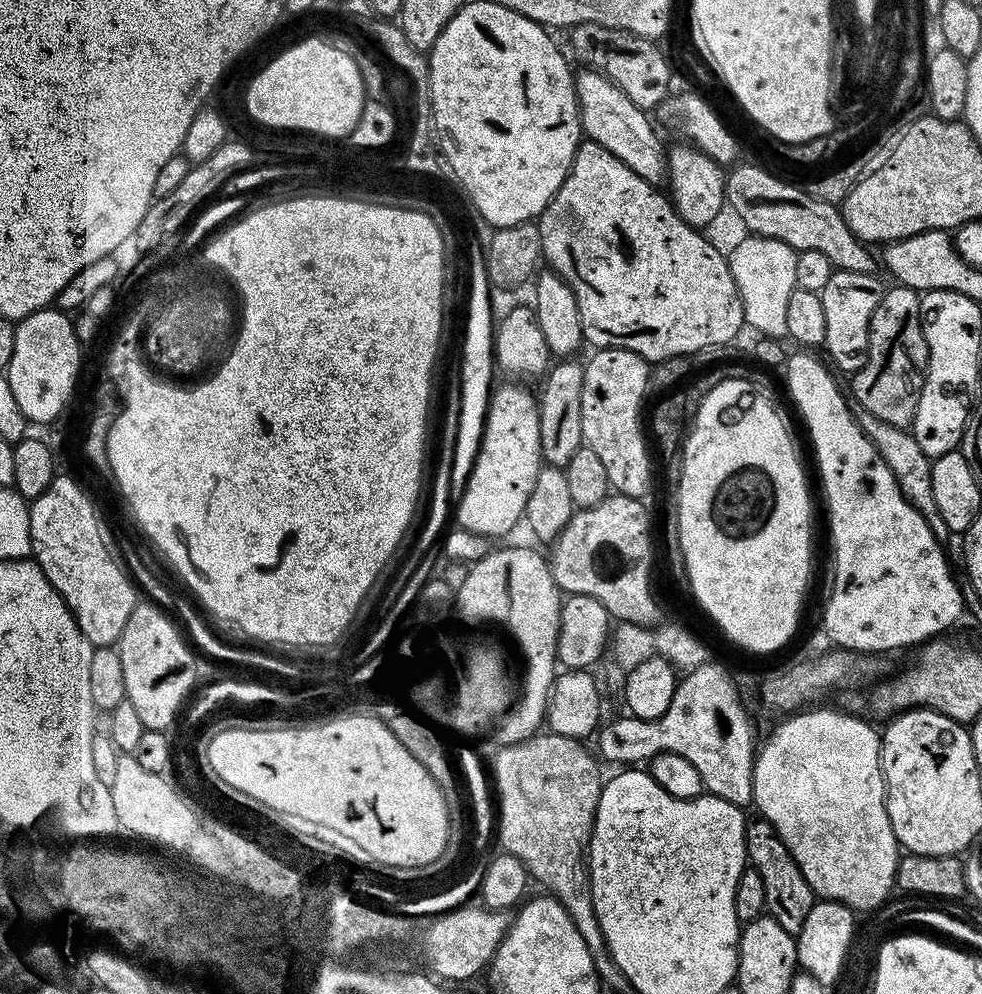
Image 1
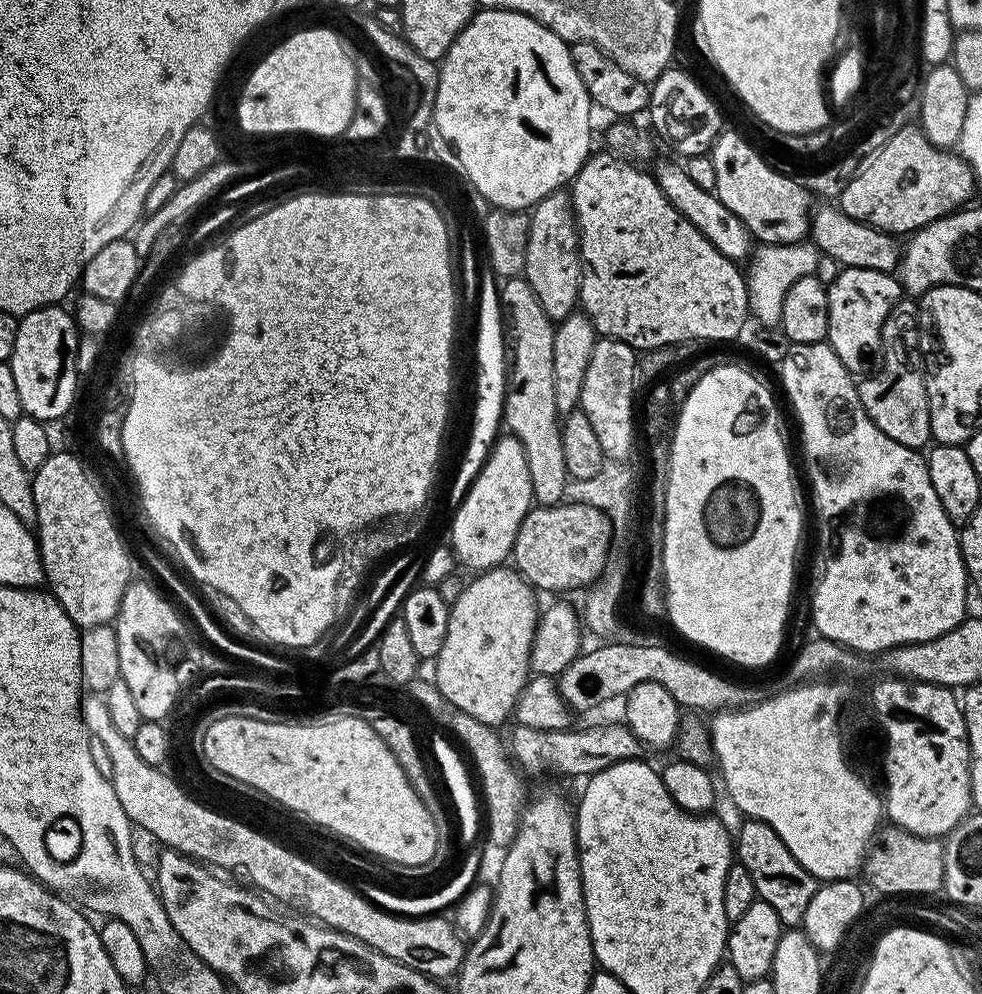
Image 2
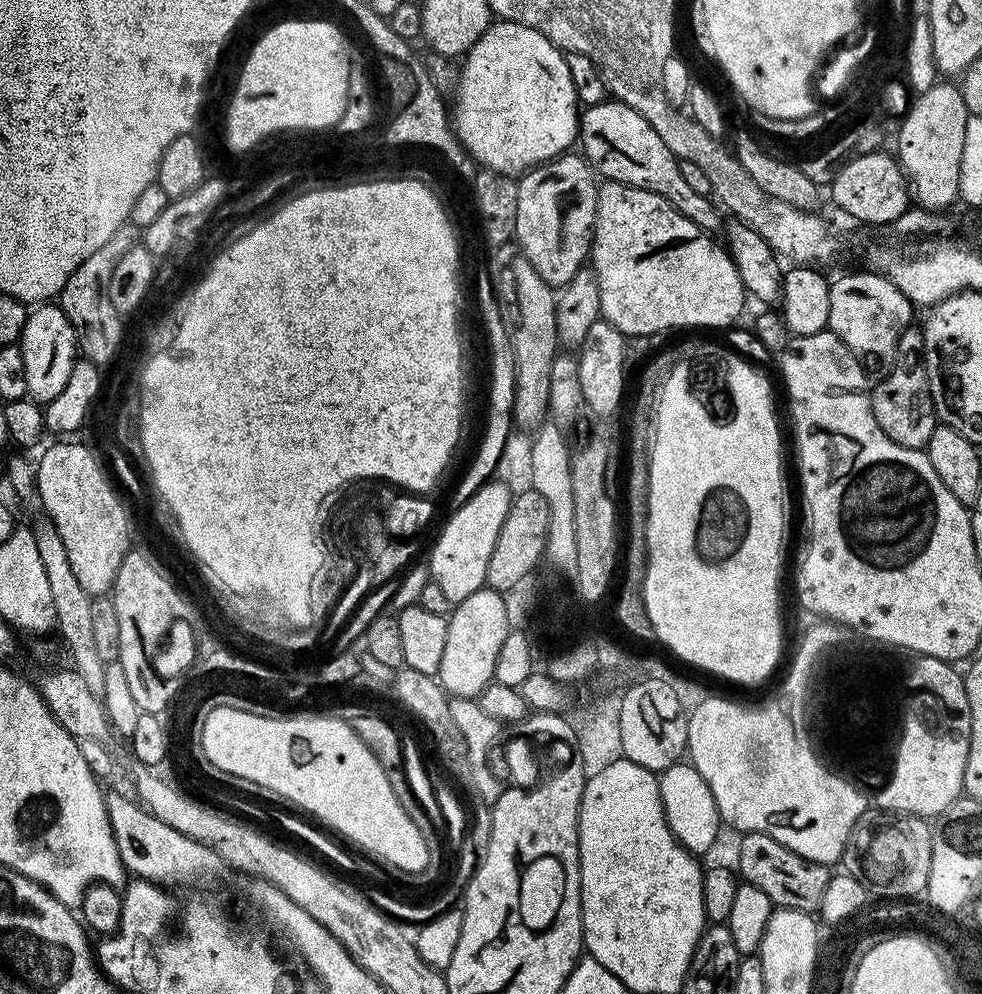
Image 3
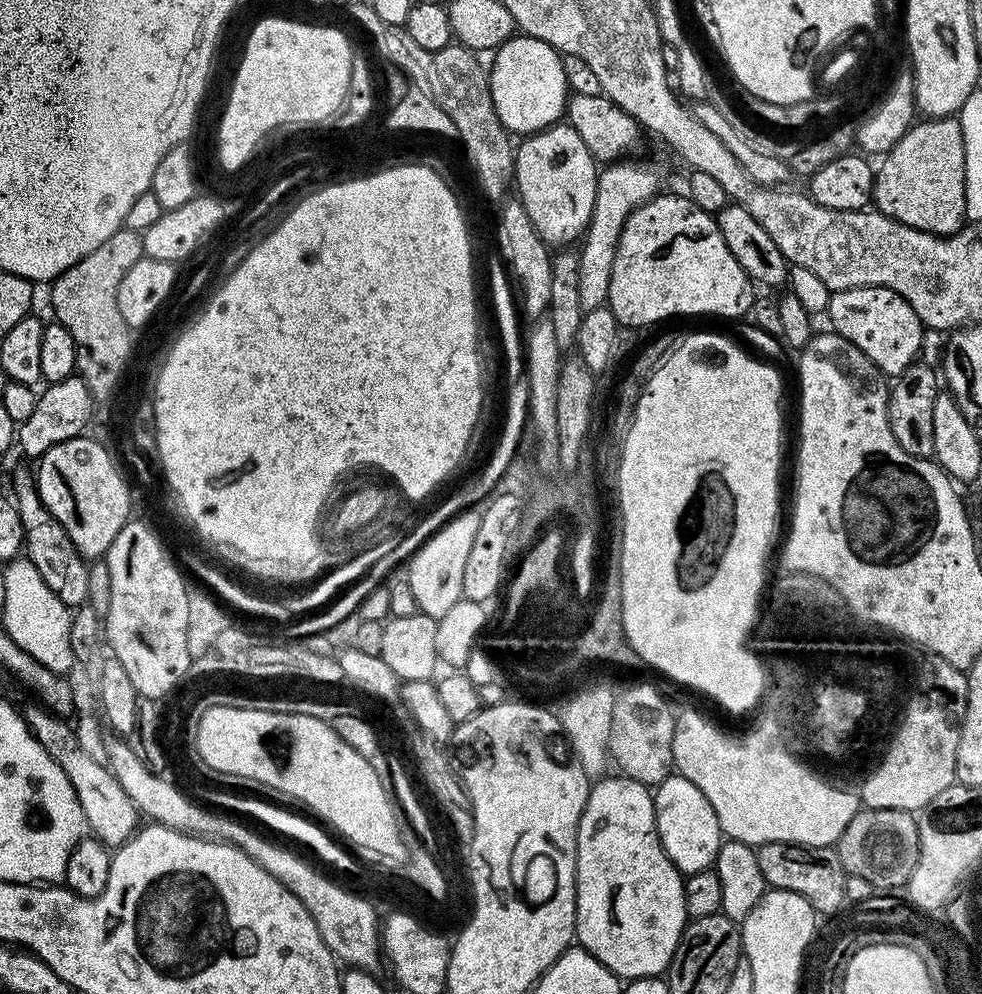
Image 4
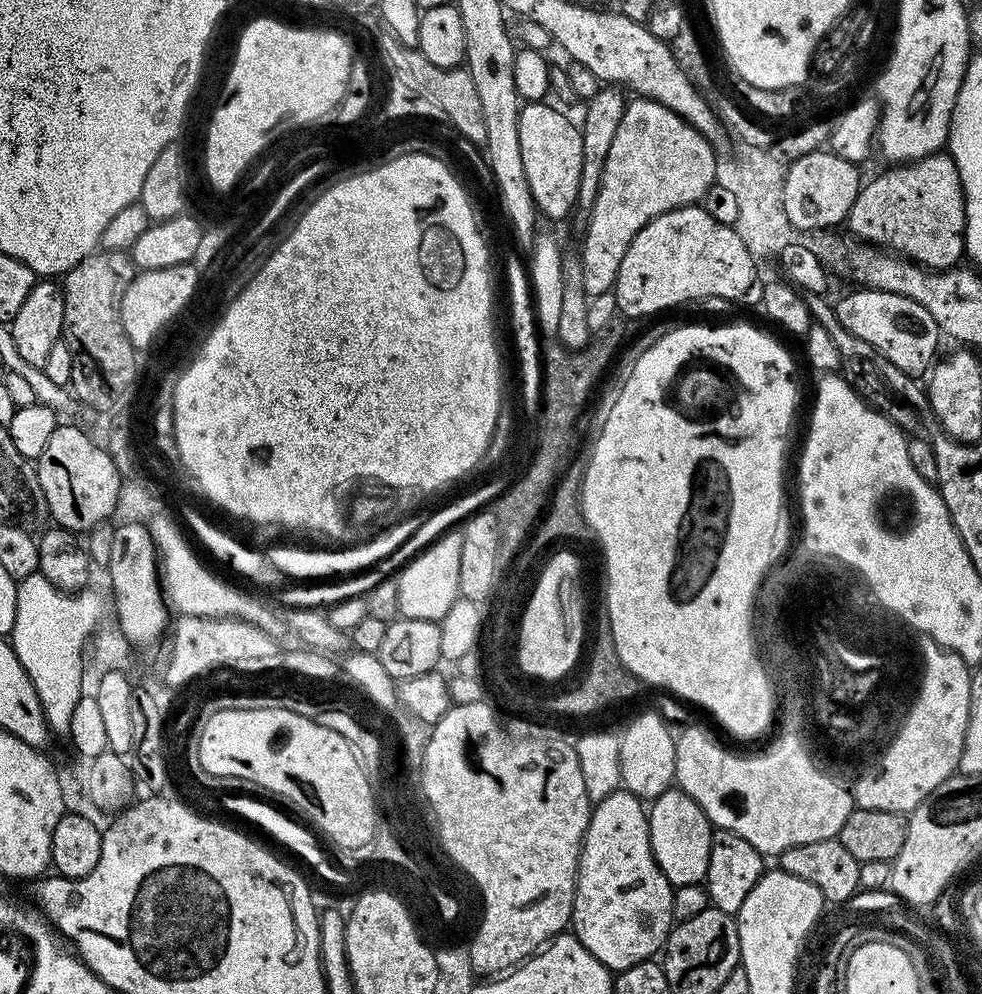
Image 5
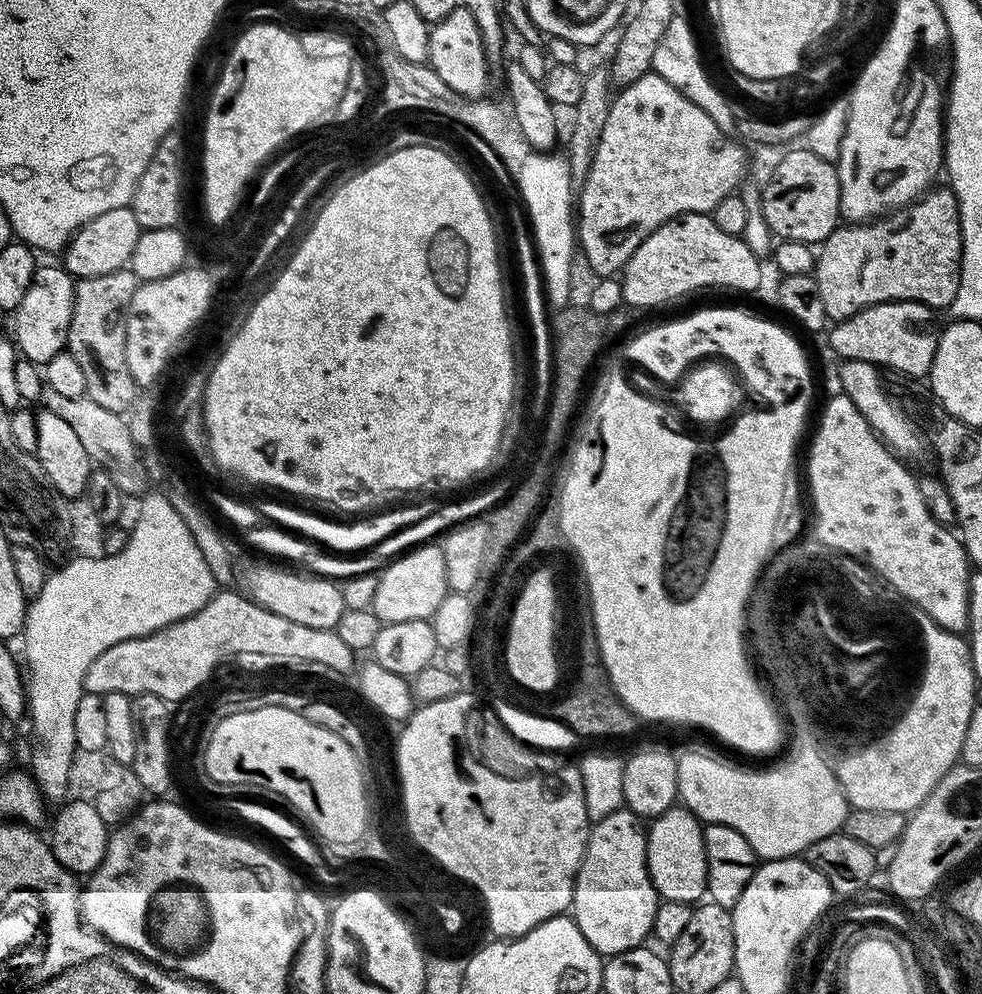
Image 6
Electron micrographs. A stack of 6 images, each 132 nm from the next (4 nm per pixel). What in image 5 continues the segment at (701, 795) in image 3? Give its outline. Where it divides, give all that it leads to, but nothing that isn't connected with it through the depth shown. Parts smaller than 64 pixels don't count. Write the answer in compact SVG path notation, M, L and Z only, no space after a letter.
M673 786L657 800L651 801L647 814L650 846L662 874L666 874L674 886L701 883L708 875L714 826L698 802Z

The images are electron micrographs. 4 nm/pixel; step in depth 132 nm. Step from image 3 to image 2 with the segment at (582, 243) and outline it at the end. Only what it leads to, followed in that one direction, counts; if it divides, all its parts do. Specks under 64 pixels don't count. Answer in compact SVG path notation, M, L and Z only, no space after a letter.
M567 191L552 192L531 209L526 238L526 266L522 273L542 310L554 322L567 318L580 304L580 233L572 215L572 197Z

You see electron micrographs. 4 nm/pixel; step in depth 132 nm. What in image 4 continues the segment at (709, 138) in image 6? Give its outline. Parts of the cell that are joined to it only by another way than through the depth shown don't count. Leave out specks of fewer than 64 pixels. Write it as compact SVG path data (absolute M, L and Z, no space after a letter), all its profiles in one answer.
M612 162L608 168L599 173L596 182L594 210L588 223L588 230L582 237L578 251L578 302L585 310L602 308L608 303L610 278L613 273L615 252L619 250L620 235L628 215L636 208L643 206L649 199L661 191L660 176L644 164L632 162Z

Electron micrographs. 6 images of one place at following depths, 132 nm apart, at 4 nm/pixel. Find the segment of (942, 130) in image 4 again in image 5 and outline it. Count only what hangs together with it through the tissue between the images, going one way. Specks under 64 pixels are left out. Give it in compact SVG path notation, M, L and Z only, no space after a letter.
M941 150L913 160L907 166L892 166L860 189L846 221L857 241L875 244L913 260L929 270L955 268L965 259L964 187L958 166Z

